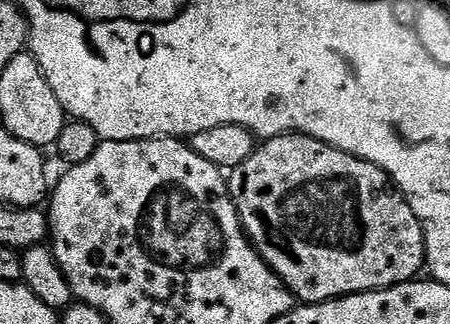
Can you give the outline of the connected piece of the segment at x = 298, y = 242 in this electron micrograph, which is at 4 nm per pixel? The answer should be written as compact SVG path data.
M280 134L278 138L262 141L254 149L253 154L247 156L247 160L243 160L243 164L239 164L239 168L228 171L227 181L229 194L239 212L241 227L245 229L249 243L257 251L259 257L277 273L281 283L292 292L298 303L330 302L333 298L345 298L349 294L365 294L368 290L386 290L404 282L414 281L420 275L417 273L426 269L425 233L421 222L415 216L415 212L411 212L411 204L407 204L405 195L390 183L388 174L367 160L351 156L325 142L308 138L306 134Z

